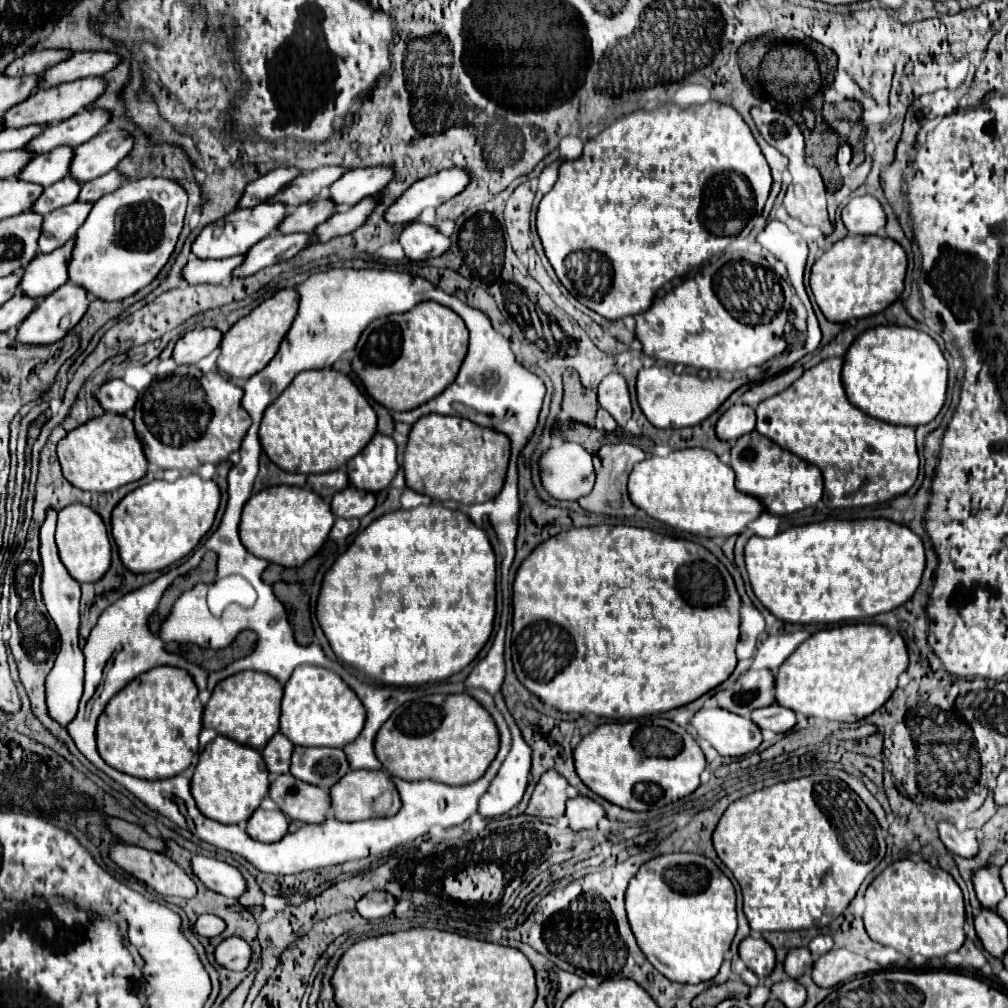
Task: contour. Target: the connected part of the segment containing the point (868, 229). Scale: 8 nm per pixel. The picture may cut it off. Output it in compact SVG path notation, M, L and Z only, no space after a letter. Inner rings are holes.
M862 196L852 198L842 208L842 222L850 234L880 234L886 224L886 214L876 198Z

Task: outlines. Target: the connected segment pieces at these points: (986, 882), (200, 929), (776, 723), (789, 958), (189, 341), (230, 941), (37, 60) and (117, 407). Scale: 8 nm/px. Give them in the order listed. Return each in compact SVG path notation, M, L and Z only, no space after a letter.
M982 868L982 870L974 872L972 882L974 882L976 896L978 896L978 900L980 900L980 904L984 908L994 910L996 904L1004 898L1004 886L1002 886L1000 878L994 876L994 874L990 874L988 868Z
M202 914L202 916L198 916L198 920L194 922L194 930L196 930L202 938L220 936L224 928L226 928L226 924L224 924L220 918L216 918L214 914Z
M772 704L766 708L758 708L752 712L752 722L756 722L756 726L760 726L760 730L772 730L776 734L784 734L788 730L794 728L796 724L796 716L792 710Z
M796 948L788 950L784 960L784 970L790 978L800 978L802 974L808 974L812 970L812 954L808 948Z
M202 328L186 332L174 346L172 360L176 364L196 364L200 358L208 356L212 350L218 348L222 340L222 332L216 328Z
M224 938L216 948L214 948L214 960L224 966L226 970L244 970L250 962L250 946L238 938Z
M40 50L40 52L28 52L24 58L16 58L16 62L8 64L8 70L4 70L4 76L28 76L28 74L42 74L44 70L52 68L54 64L62 62L64 58L72 56L66 50Z
M108 380L100 390L96 392L96 400L106 412L124 414L128 412L138 398L138 392L130 386L126 386L122 380Z

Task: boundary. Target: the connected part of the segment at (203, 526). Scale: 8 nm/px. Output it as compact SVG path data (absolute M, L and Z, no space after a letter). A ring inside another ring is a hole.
M198 474L180 476L176 482L154 480L126 494L112 510L112 538L118 546L122 564L130 572L156 572L190 554L210 530L220 506L216 482L202 480Z

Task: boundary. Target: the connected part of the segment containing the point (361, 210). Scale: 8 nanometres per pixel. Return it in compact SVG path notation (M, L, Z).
M364 198L362 202L358 202L350 210L332 214L332 218L328 218L328 222L322 222L312 232L312 234L316 234L316 242L328 242L330 238L344 236L344 234L350 234L356 228L360 228L366 222L366 218L370 216L374 202L376 202L376 198Z

